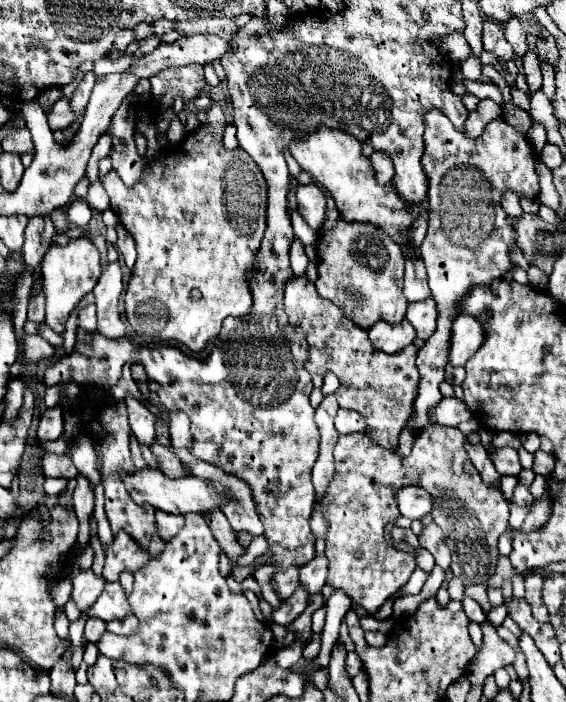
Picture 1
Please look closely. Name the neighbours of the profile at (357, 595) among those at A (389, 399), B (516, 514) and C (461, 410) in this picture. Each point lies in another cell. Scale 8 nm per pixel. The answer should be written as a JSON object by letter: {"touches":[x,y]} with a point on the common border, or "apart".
{"A":{"touches":[377,443]},"B":{"touches":[509,516]},"C":{"touches":[446,424]}}

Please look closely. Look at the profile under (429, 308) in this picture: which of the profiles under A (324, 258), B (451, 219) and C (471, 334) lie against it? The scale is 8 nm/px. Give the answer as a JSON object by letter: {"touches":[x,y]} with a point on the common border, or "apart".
{"A":{"touches":[406,310]},"B":{"touches":[436,317]},"C":"apart"}

